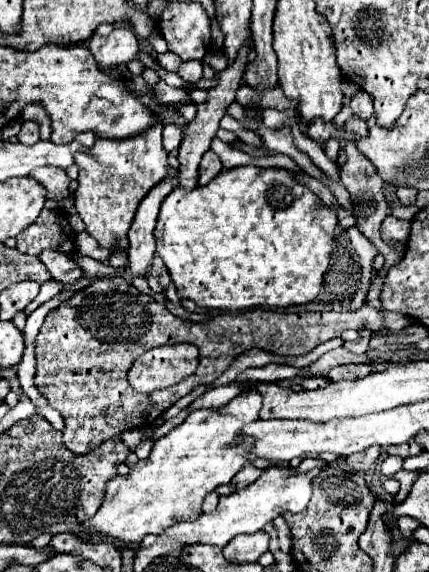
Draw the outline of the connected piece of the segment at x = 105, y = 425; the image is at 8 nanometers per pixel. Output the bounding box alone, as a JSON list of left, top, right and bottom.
[35,277,411,455]

